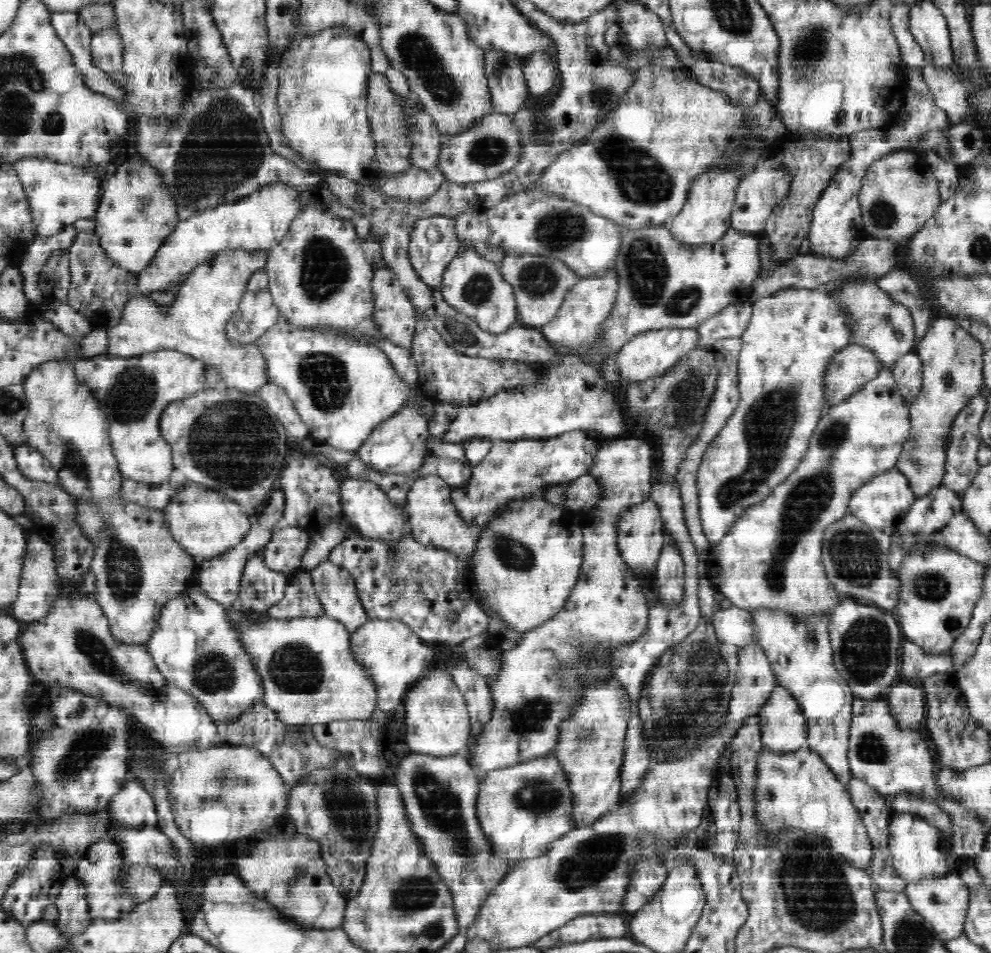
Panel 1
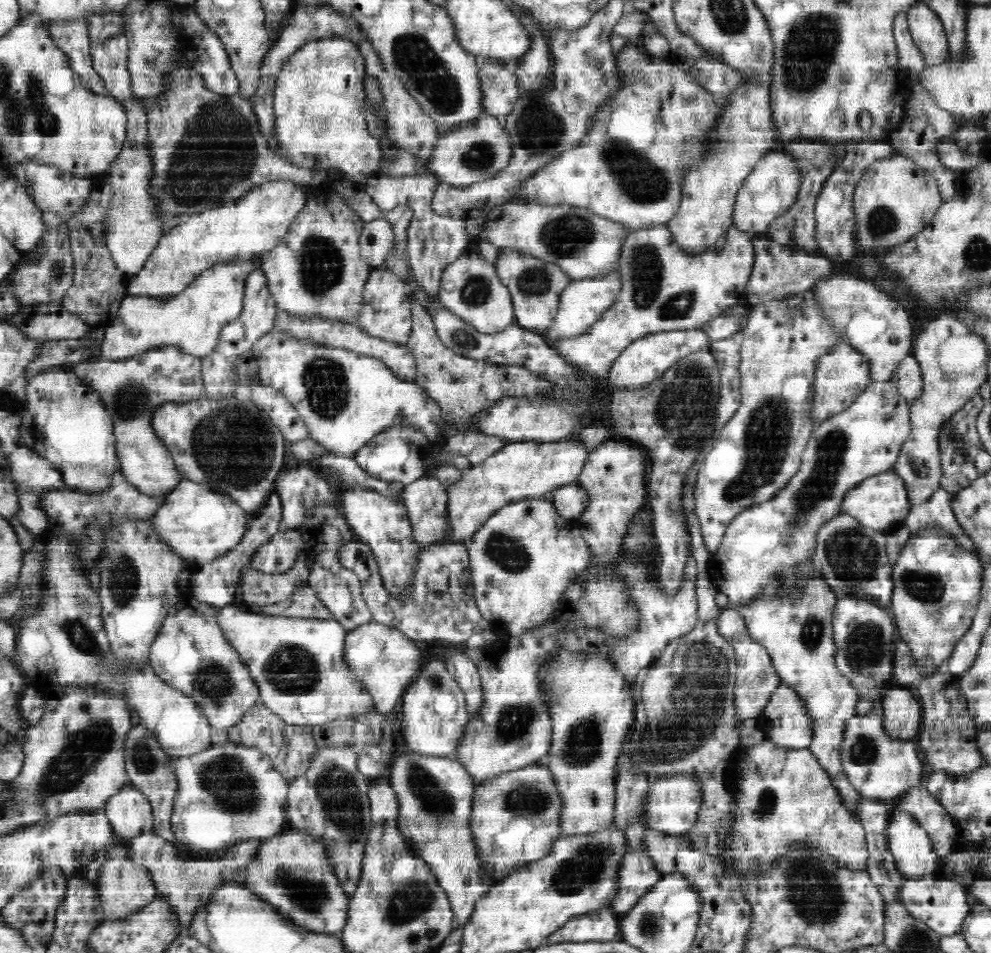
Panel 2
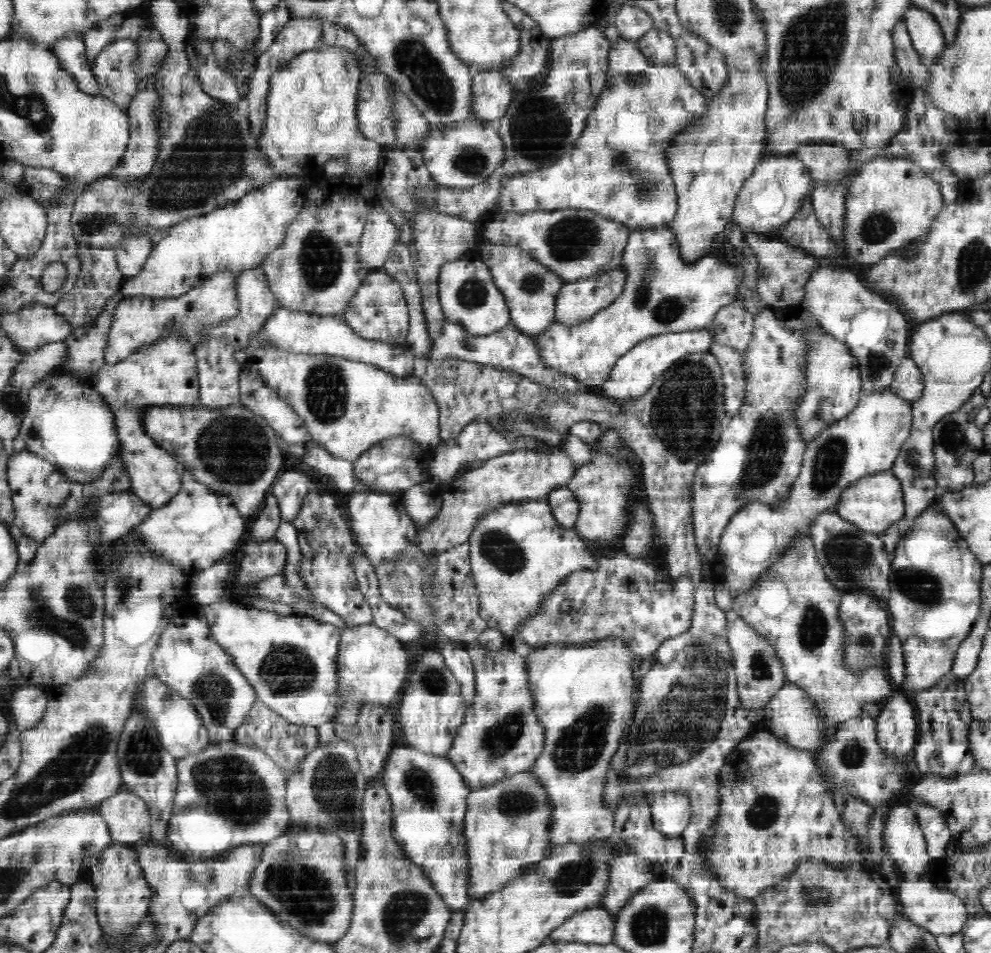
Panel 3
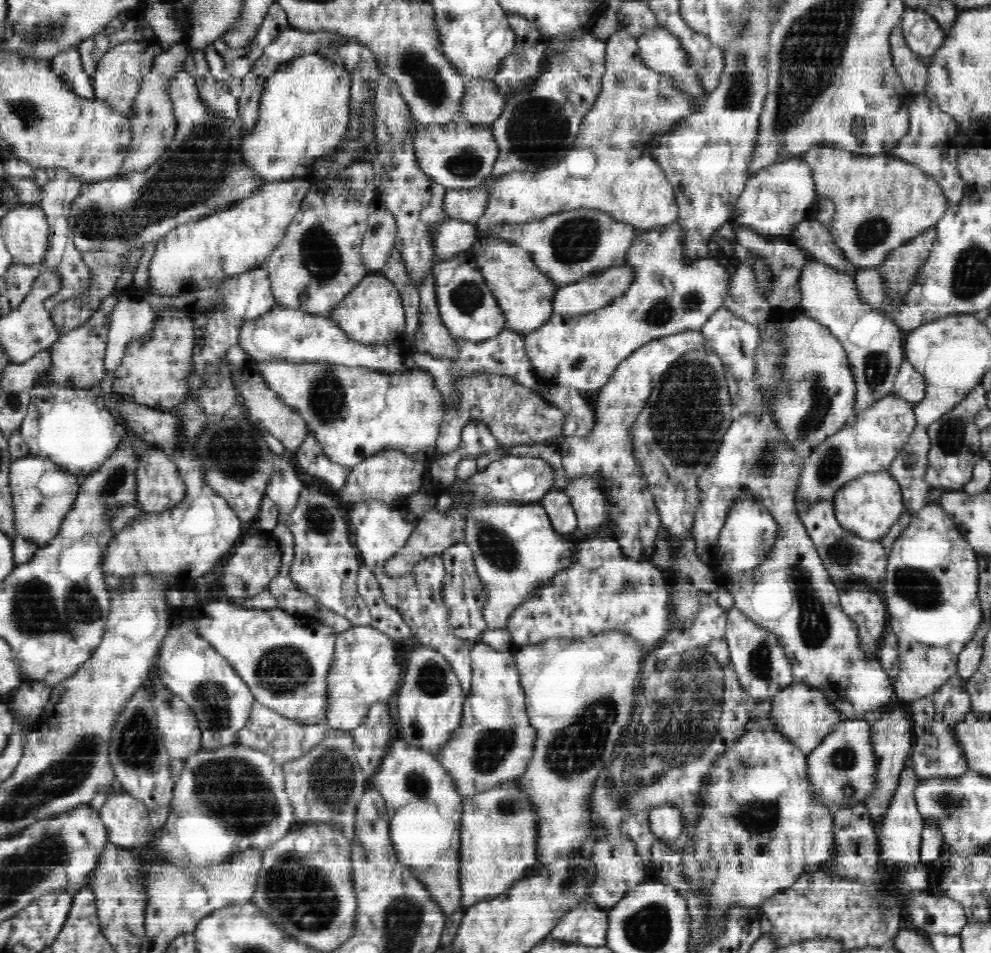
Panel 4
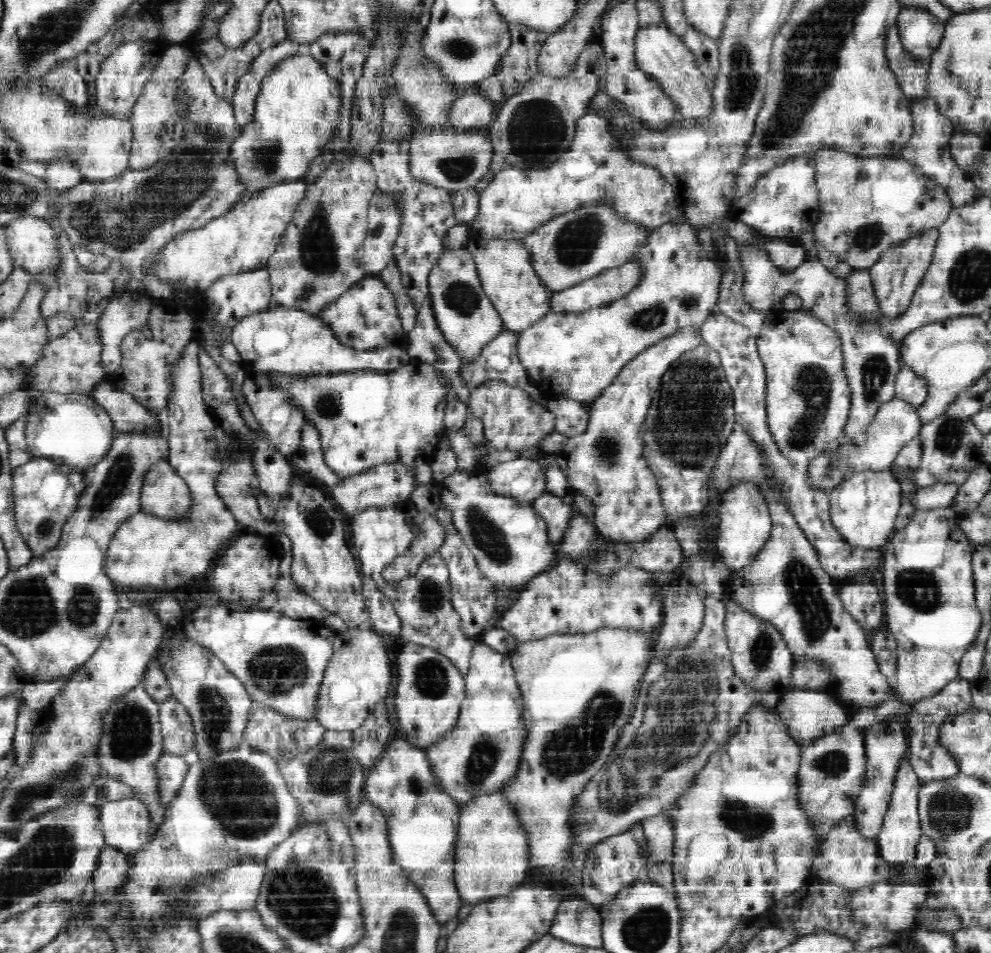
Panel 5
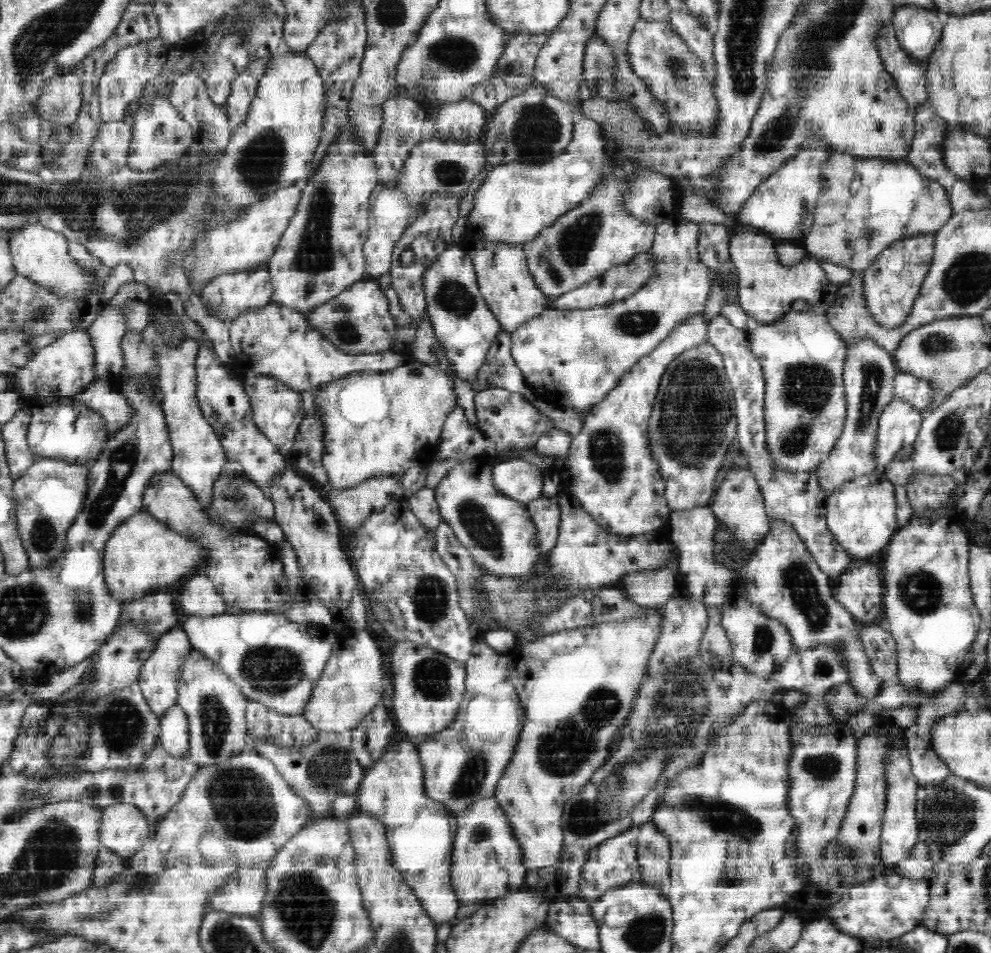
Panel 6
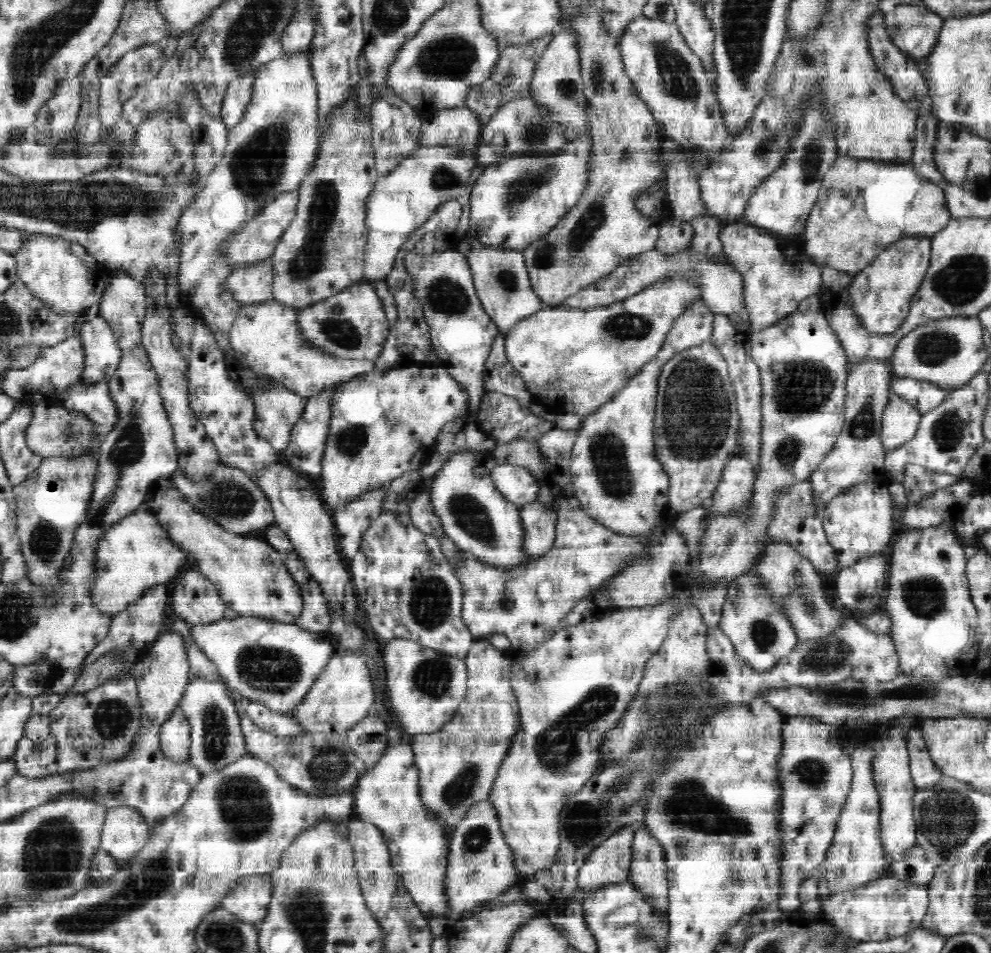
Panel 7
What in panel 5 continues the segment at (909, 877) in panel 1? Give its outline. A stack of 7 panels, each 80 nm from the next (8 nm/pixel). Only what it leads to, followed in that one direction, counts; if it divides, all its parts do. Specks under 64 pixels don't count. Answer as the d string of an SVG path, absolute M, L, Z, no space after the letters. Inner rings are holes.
M908 758L902 760L901 770L897 774L893 795L886 815L883 817L881 832L877 837L879 855L886 862L910 862L917 854L917 846L922 838L921 821L919 820L919 786L922 782L914 773Z

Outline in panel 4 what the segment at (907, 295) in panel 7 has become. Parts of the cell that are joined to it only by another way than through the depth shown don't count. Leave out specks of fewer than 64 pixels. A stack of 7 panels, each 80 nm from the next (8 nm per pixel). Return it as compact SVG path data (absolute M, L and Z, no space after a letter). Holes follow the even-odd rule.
M935 228L925 230L907 244L890 251L879 265L881 276L889 286L890 301L898 302L911 288L915 273L926 262L930 248L934 244Z

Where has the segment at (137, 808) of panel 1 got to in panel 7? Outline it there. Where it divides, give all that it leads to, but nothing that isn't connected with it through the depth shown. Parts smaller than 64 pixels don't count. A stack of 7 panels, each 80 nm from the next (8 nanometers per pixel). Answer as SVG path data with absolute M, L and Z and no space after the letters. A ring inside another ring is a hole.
M125 805L107 810L102 829L99 849L121 864L142 851L152 832L142 814Z

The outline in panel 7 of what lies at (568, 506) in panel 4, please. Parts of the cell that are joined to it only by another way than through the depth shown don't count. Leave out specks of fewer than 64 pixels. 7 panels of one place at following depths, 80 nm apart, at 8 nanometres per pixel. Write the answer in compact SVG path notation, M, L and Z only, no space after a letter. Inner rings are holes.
M535 501L520 506L524 521L524 551L530 560L545 555L555 543L557 530L557 511L548 507L544 501Z

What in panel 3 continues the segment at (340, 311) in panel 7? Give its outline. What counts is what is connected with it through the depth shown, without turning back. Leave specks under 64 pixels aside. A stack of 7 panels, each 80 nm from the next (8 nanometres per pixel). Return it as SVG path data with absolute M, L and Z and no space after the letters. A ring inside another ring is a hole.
M371 270L358 288L357 296L351 307L340 317L354 329L354 333L369 340L386 341L393 345L406 345L409 332L410 314L406 305L405 290L400 287L396 278L388 272Z

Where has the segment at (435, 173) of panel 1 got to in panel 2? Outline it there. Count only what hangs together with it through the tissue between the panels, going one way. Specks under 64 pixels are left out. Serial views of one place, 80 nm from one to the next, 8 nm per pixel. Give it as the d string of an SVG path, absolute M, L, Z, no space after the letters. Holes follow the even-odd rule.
M427 171L426 174L400 178L377 173L363 184L366 196L370 196L380 210L392 210L398 205L406 205L413 210L413 218L407 230L406 258L417 286L434 299L439 297L441 276L446 266L469 251L475 242L468 233L465 219L441 215L432 209L431 201L438 183L440 180L436 175Z

